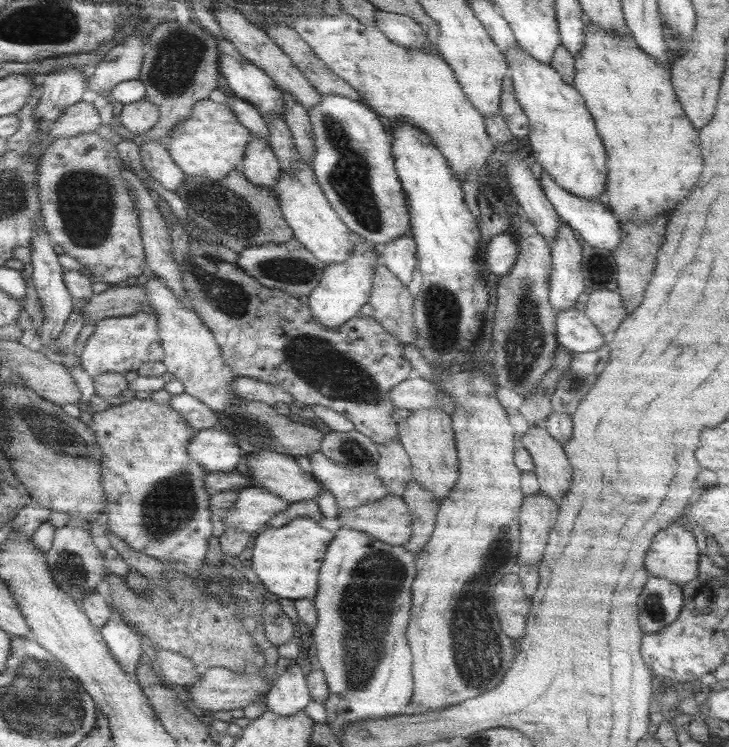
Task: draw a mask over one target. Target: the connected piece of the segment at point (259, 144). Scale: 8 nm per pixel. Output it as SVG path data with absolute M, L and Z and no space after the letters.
M251 138L243 156L243 164L239 166L239 172L245 176L249 184L273 192L281 174L281 166L269 144L265 144L259 138Z

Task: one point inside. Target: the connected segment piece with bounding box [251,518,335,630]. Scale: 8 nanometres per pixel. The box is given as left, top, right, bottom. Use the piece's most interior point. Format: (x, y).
(286, 560)

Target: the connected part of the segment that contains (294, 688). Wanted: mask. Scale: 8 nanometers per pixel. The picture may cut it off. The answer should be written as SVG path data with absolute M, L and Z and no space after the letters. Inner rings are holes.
M293 664L287 670L277 672L263 700L265 700L267 712L273 712L281 718L301 712L311 700L311 696L307 690L307 680L303 678L303 672L299 670L299 666Z

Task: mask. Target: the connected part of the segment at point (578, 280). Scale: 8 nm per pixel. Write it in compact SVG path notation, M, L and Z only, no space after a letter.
M561 222L557 238L551 244L551 274L549 274L549 306L555 316L563 310L575 308L575 300L585 292L579 260L581 248L571 228Z

